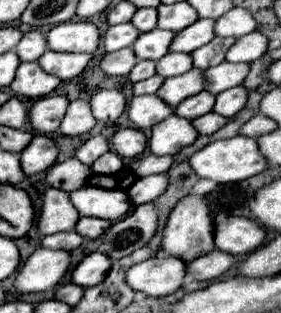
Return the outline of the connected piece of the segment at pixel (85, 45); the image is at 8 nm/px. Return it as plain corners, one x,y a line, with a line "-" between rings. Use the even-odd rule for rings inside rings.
62,22
48,34
48,48
54,52
94,52
98,48
98,28
92,22

